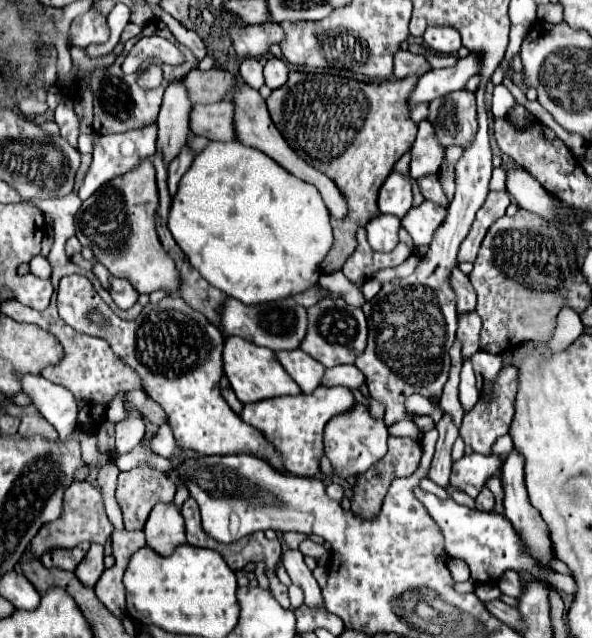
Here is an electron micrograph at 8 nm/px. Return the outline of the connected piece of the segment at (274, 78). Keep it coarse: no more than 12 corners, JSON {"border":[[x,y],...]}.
{"border":[[280,58],[264,66],[266,86],[280,88],[288,80],[288,66]]}

